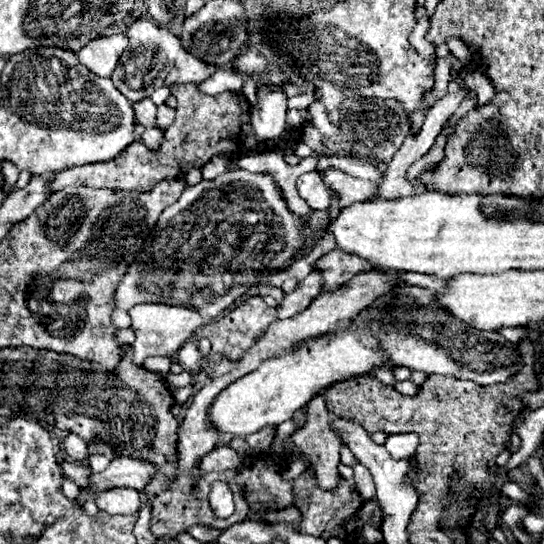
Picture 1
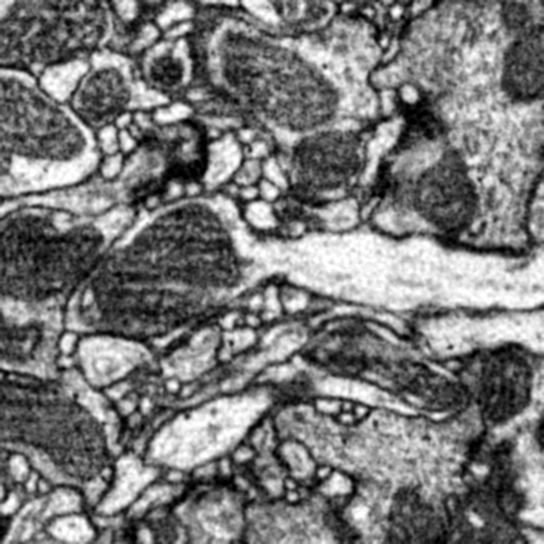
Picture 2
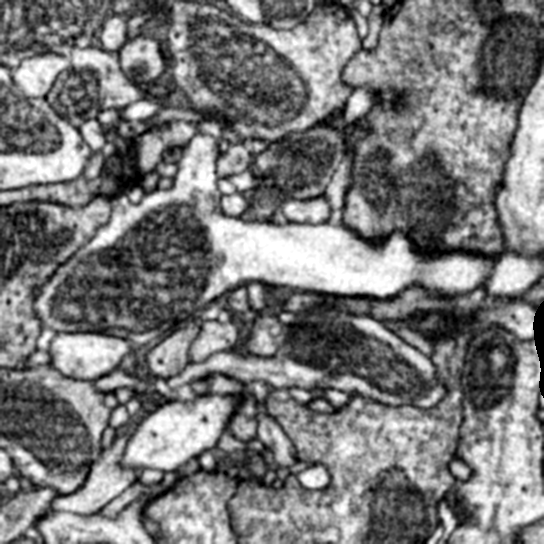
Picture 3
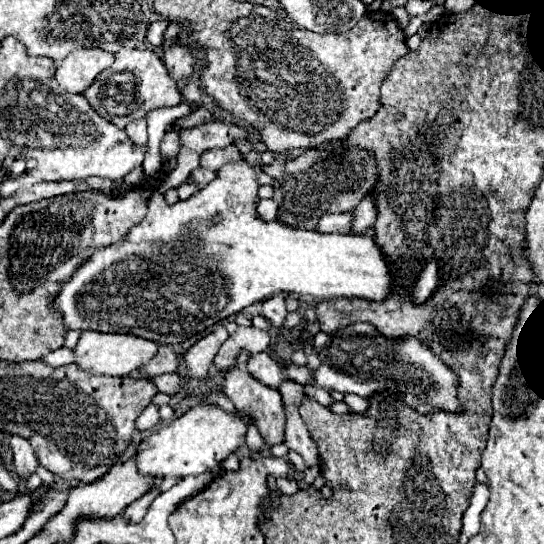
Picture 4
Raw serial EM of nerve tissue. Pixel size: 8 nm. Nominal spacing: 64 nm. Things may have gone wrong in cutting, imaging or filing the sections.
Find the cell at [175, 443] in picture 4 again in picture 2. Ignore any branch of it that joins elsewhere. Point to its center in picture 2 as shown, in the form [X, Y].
[198, 436]

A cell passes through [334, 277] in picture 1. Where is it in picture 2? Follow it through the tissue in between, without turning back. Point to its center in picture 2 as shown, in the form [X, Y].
[295, 302]

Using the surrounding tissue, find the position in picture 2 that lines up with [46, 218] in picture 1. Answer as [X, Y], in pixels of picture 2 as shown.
[2, 241]

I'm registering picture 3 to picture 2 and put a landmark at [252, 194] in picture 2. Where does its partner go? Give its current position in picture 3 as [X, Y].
[232, 188]

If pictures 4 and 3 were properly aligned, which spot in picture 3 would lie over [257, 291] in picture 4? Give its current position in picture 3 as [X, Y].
[222, 286]

